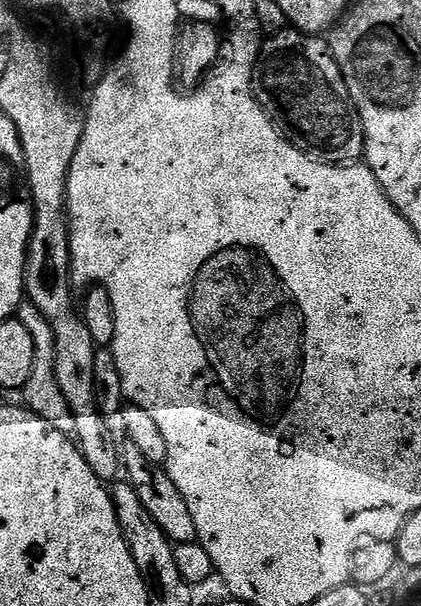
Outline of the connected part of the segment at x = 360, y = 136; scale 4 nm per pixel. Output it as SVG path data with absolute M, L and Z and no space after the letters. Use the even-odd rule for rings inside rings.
M295 28L271 35L261 45L260 56L256 59L254 89L256 99L279 126L280 133L302 153L333 164L356 164L364 158L364 125L350 96L350 88L346 88L346 80L334 60L331 45L323 37L303 34Z

